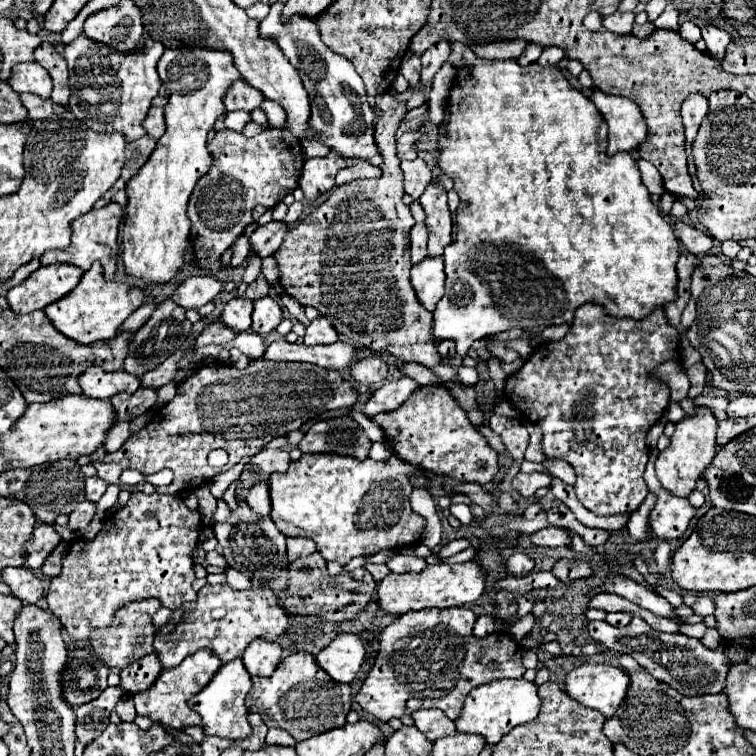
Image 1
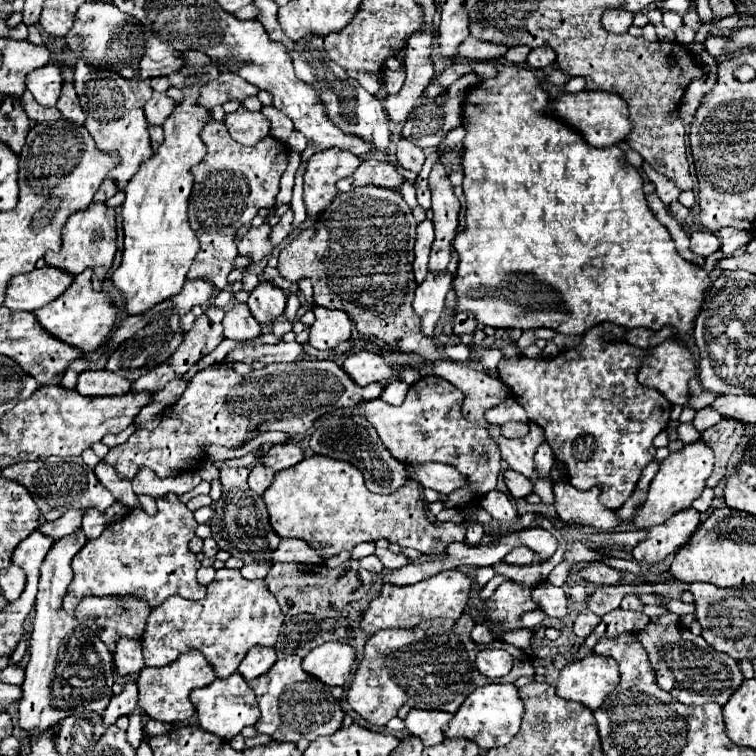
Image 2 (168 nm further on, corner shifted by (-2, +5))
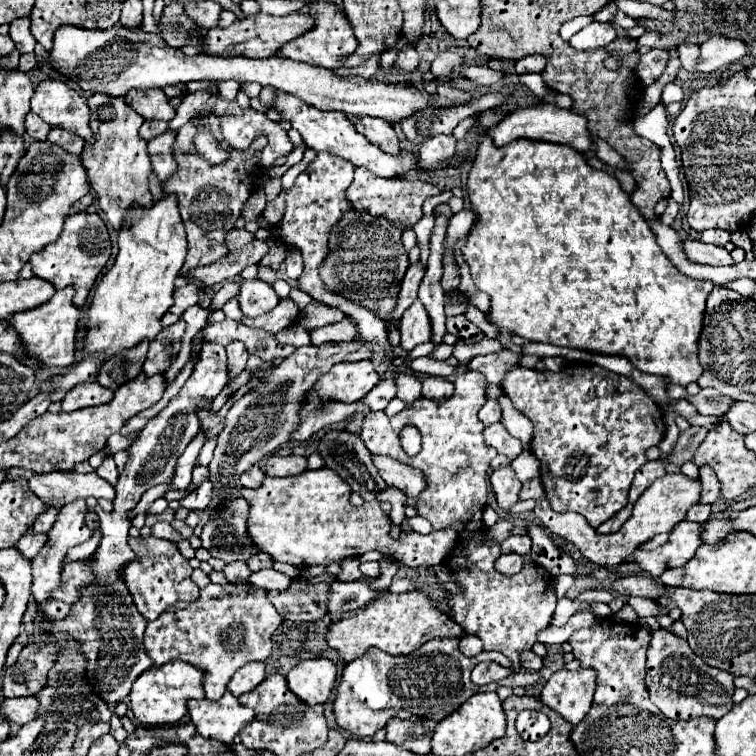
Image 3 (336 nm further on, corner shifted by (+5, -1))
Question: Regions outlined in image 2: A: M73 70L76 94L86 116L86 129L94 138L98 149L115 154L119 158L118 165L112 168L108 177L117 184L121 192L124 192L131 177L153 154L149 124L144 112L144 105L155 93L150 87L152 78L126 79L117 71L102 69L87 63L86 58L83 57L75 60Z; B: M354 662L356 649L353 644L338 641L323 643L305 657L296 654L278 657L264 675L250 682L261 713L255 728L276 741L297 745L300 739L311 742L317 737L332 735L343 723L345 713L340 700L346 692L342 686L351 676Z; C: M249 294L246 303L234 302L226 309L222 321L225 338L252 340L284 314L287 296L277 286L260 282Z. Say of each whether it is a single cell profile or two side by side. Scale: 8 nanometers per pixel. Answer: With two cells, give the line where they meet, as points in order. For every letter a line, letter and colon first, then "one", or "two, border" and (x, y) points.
A: one
B: two, border (303, 657), (301, 666), (308, 673), (327, 685), (341, 686)
C: two, border (247, 303), (249, 312), (265, 327)

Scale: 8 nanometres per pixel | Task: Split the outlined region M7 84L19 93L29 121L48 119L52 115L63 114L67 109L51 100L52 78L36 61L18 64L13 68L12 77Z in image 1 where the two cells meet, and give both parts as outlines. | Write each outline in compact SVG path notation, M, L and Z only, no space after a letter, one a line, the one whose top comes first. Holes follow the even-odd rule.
M37 62L18 64L13 68L12 77L7 82L16 93L37 94L40 98L51 99L53 81L44 67Z
M23 93L19 94L20 101L26 108L29 121L48 119L52 115L63 114L67 108L55 104L51 99L43 99L37 94Z

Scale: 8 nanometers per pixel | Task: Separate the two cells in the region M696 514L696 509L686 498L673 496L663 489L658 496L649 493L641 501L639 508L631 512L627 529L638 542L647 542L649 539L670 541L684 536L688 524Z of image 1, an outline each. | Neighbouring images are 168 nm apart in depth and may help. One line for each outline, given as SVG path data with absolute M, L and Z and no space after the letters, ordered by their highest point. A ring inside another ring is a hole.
M663 489L658 492L656 504L648 519L650 539L670 541L684 536L696 509L686 498L673 496Z
M649 493L648 496L645 496L645 500L641 501L639 508L636 508L629 516L627 523L628 532L633 539L640 543L645 543L650 539L648 519L656 500L657 496L654 493Z

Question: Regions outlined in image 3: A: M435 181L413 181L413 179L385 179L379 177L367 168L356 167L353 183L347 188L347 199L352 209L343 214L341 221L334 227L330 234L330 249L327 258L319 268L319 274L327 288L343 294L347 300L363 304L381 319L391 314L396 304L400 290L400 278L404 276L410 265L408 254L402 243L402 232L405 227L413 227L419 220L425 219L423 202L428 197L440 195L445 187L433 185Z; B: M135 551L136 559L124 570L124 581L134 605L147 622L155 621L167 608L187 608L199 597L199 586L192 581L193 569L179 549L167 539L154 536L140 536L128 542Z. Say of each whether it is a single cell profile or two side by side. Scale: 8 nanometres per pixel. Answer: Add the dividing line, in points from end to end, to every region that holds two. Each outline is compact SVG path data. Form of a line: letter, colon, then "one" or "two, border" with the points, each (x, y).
A: two, border (352, 209), (354, 208), (373, 216), (382, 216), (402, 231)
B: one

